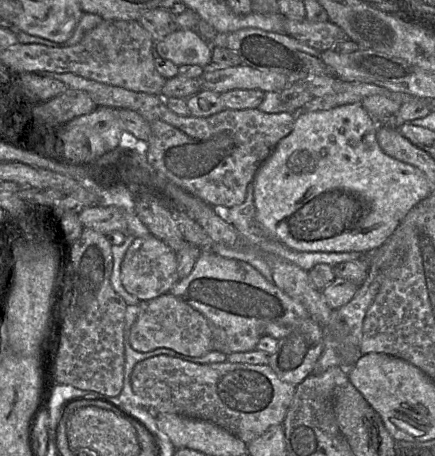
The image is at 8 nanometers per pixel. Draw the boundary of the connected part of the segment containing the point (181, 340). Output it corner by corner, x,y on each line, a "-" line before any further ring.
170,293
140,301
137,319
130,330
132,348
149,352
168,348
191,357
201,357
213,351
213,333
207,319
193,307

